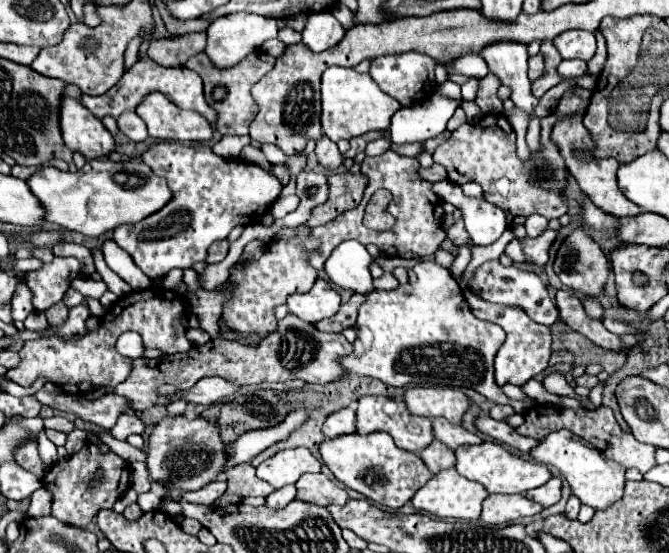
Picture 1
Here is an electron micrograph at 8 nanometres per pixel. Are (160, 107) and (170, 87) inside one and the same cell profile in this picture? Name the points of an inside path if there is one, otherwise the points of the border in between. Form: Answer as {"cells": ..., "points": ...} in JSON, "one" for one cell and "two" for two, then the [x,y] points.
{"cells":"two","points":[[136,112],[137,107],[149,93],[159,92],[165,95],[170,102],[181,107],[181,109],[201,113],[213,125]]}

